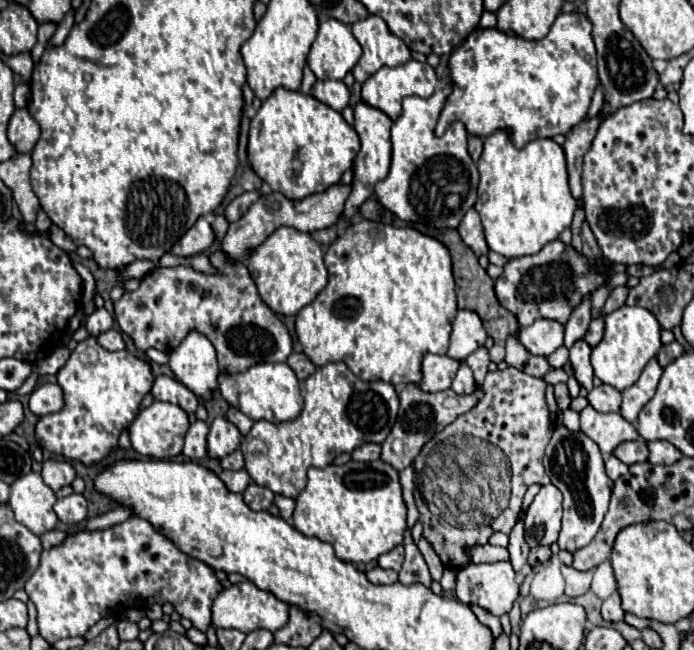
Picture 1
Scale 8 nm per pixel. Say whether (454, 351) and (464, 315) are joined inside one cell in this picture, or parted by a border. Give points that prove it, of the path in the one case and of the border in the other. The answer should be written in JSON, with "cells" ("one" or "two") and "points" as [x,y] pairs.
{"cells":"one","points":[[460,333]]}

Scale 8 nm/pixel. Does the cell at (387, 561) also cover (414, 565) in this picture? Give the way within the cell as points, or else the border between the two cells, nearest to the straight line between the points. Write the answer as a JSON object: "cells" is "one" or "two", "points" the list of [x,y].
{"cells":"two","points":[[399,572],[405,561],[405,549],[402,544]]}

